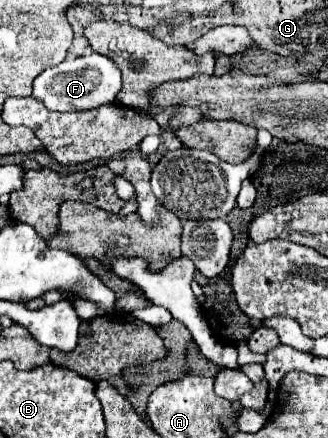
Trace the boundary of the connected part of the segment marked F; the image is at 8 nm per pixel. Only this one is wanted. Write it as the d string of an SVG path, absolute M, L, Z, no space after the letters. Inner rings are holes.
M91 53L83 57L69 55L57 67L45 69L33 81L31 97L35 97L47 109L53 109L53 111L89 111L101 105L115 103L115 97L119 91L121 91L121 69L115 65L113 59L99 53Z

